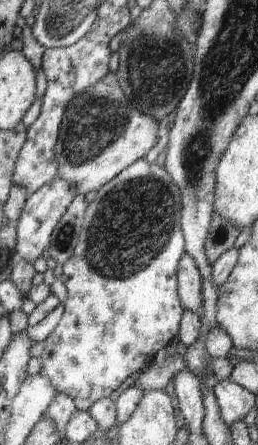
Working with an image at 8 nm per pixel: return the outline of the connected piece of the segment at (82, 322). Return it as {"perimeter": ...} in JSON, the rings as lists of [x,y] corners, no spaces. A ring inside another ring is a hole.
{"perimeter":[[[145,158],[123,169],[116,177],[106,182],[96,191],[96,197],[88,204],[83,217],[83,230],[80,232],[74,253],[62,264],[63,271],[60,279],[67,289],[67,299],[64,301],[64,313],[51,334],[45,339],[46,347],[40,354],[42,369],[40,374],[45,375],[58,392],[65,393],[74,400],[80,411],[89,411],[90,406],[99,399],[109,398],[132,373],[140,369],[148,369],[154,364],[156,353],[170,343],[174,335],[179,333],[179,325],[184,313],[177,292],[177,271],[180,258],[185,254],[185,239],[181,228],[181,195],[178,187],[163,168],[161,162],[148,163]]]}

